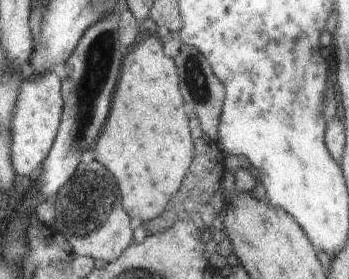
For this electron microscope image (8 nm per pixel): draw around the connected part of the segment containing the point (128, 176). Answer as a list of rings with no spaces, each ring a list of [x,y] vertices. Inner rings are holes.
[[[149,34],[125,55],[111,101],[111,113],[97,138],[94,153],[118,181],[125,213],[131,219],[154,220],[178,192],[193,161],[190,118],[183,111],[177,67],[163,52],[163,41]],[[157,137],[157,139],[149,139]],[[141,173],[141,181],[139,181]]]

